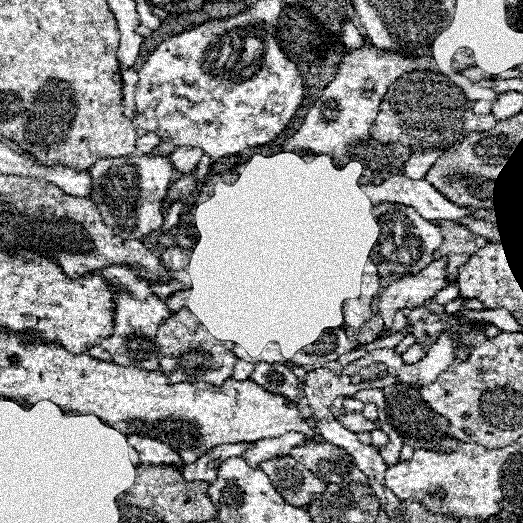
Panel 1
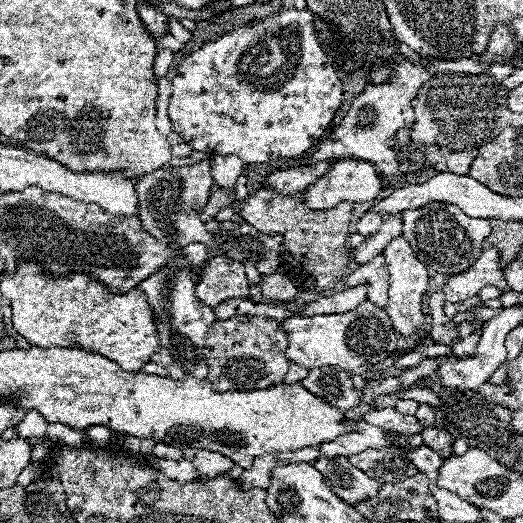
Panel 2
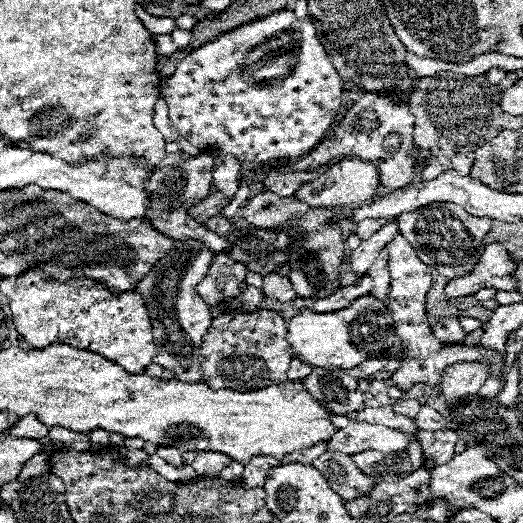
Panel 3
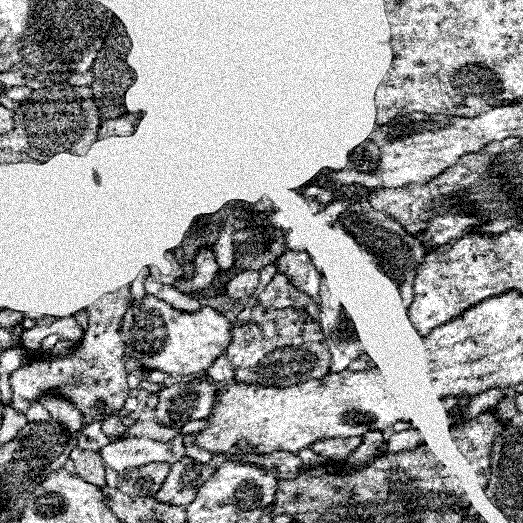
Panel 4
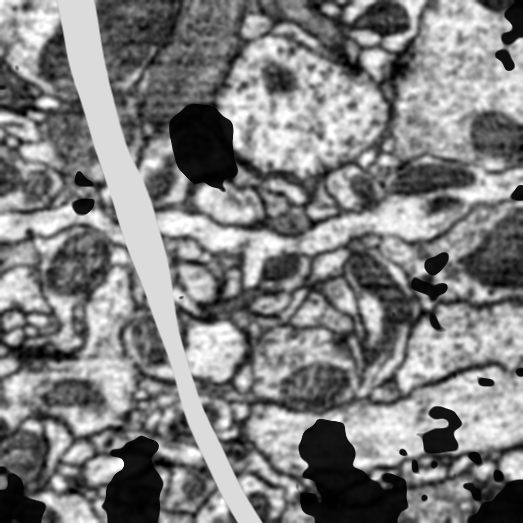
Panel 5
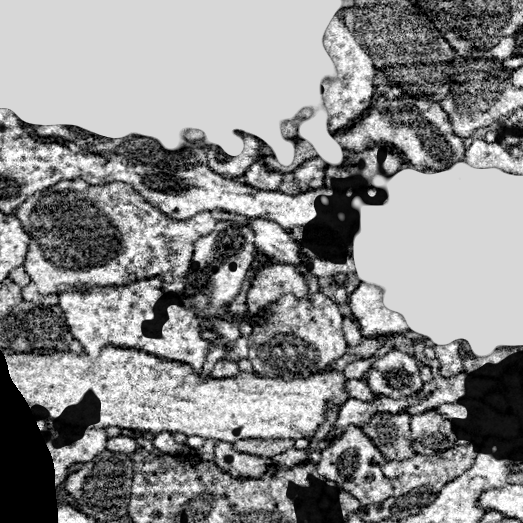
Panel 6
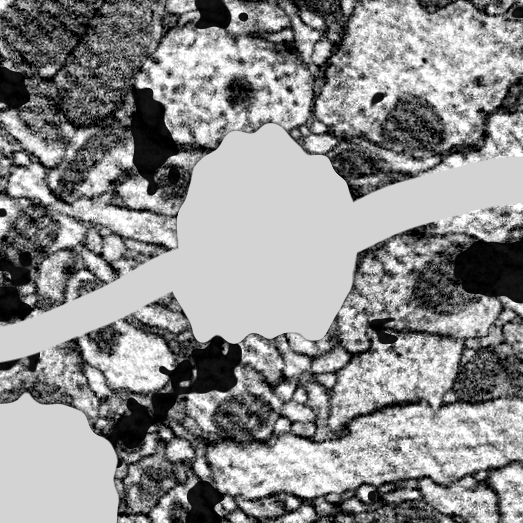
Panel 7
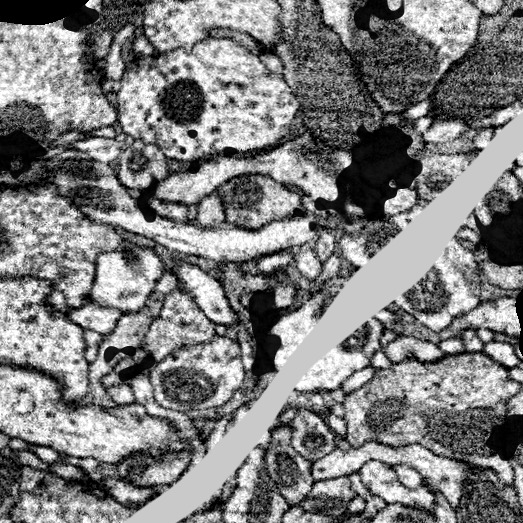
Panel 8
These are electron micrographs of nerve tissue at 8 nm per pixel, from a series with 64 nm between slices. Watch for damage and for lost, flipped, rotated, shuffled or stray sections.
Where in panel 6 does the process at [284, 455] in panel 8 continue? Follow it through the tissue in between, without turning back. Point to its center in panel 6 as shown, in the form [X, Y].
[391, 433]

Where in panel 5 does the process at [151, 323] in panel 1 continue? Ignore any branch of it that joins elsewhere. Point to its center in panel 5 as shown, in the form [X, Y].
[388, 308]

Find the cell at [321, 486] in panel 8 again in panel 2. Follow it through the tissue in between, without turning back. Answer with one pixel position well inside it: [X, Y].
[384, 465]

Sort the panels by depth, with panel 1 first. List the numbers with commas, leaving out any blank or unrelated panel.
1, 2, 3, 4, 5, 6, 7, 8

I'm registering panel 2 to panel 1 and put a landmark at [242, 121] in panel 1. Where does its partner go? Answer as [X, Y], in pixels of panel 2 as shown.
[280, 128]

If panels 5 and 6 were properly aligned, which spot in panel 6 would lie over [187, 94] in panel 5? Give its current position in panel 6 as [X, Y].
[399, 56]

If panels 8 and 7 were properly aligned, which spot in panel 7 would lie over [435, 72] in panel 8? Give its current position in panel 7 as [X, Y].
[2, 37]

